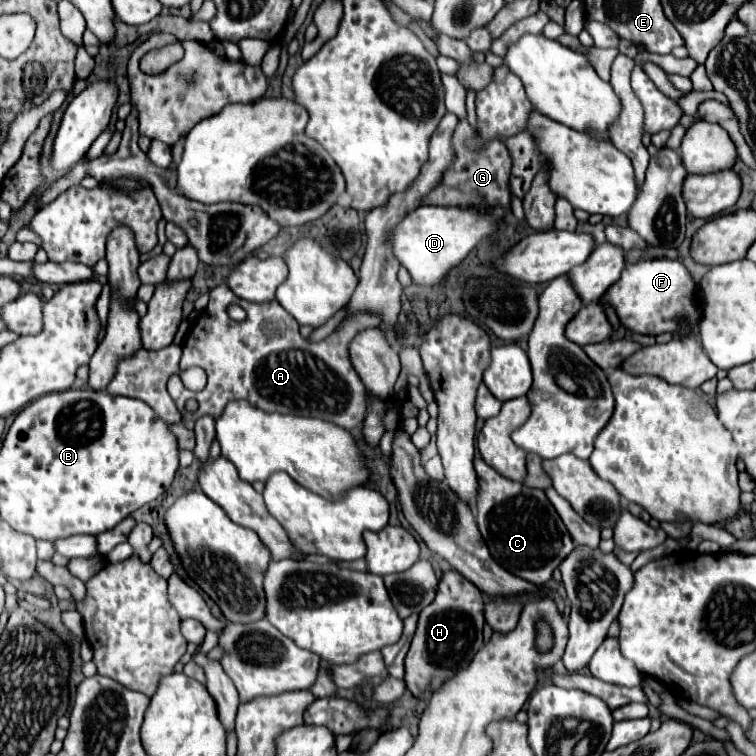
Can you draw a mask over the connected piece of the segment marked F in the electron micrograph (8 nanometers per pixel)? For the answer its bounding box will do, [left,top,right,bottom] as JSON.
[602,260,700,336]

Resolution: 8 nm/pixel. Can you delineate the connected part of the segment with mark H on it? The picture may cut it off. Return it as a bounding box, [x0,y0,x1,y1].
[406,570,484,698]

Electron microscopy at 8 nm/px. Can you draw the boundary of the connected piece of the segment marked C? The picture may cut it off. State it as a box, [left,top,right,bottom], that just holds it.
[474,460,574,586]

